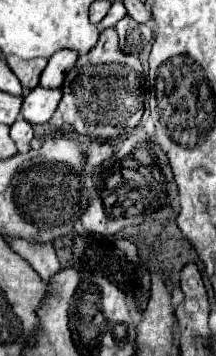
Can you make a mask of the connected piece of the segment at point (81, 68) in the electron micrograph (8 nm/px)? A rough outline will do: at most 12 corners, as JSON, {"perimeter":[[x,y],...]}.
{"perimeter":[[106,28],[78,56],[58,110],[78,134],[130,136],[144,70]]}

